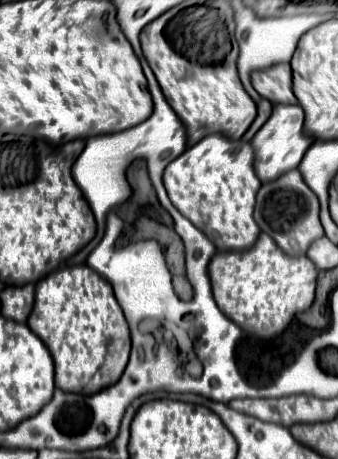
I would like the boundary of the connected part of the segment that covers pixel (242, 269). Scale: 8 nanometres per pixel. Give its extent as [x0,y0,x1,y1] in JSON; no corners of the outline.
[208,233,318,339]

